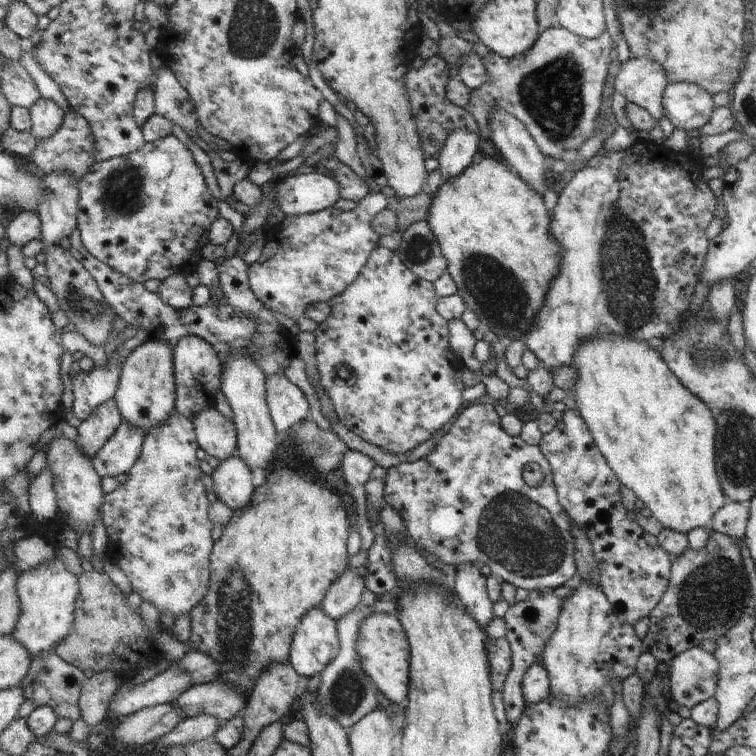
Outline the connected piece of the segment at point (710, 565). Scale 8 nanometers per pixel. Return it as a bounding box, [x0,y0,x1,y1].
[640,525,751,687]

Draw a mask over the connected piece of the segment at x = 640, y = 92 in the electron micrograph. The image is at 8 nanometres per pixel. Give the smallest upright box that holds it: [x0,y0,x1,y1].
[612,56,667,122]

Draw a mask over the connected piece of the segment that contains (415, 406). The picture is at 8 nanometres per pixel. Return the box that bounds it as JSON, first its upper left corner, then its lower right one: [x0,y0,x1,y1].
[314,246,466,456]

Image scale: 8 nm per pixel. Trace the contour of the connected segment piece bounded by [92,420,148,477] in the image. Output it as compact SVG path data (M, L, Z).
M123 421L115 434L99 450L94 460L99 476L119 476L127 473L139 460L148 432Z

